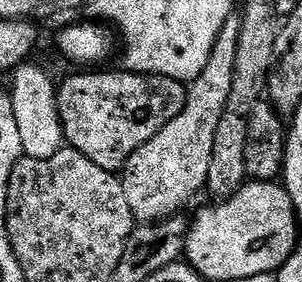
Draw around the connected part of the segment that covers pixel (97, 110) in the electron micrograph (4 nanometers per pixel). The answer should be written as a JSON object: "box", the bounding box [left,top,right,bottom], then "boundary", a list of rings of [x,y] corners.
{"box":[57,71,187,173],"boundary":[[[103,71],[100,75],[71,75],[57,87],[59,116],[63,126],[64,140],[73,150],[79,150],[93,164],[114,173],[122,172],[129,157],[145,141],[152,139],[157,132],[187,103],[187,87],[169,77],[160,75],[136,75],[134,71]]]}

